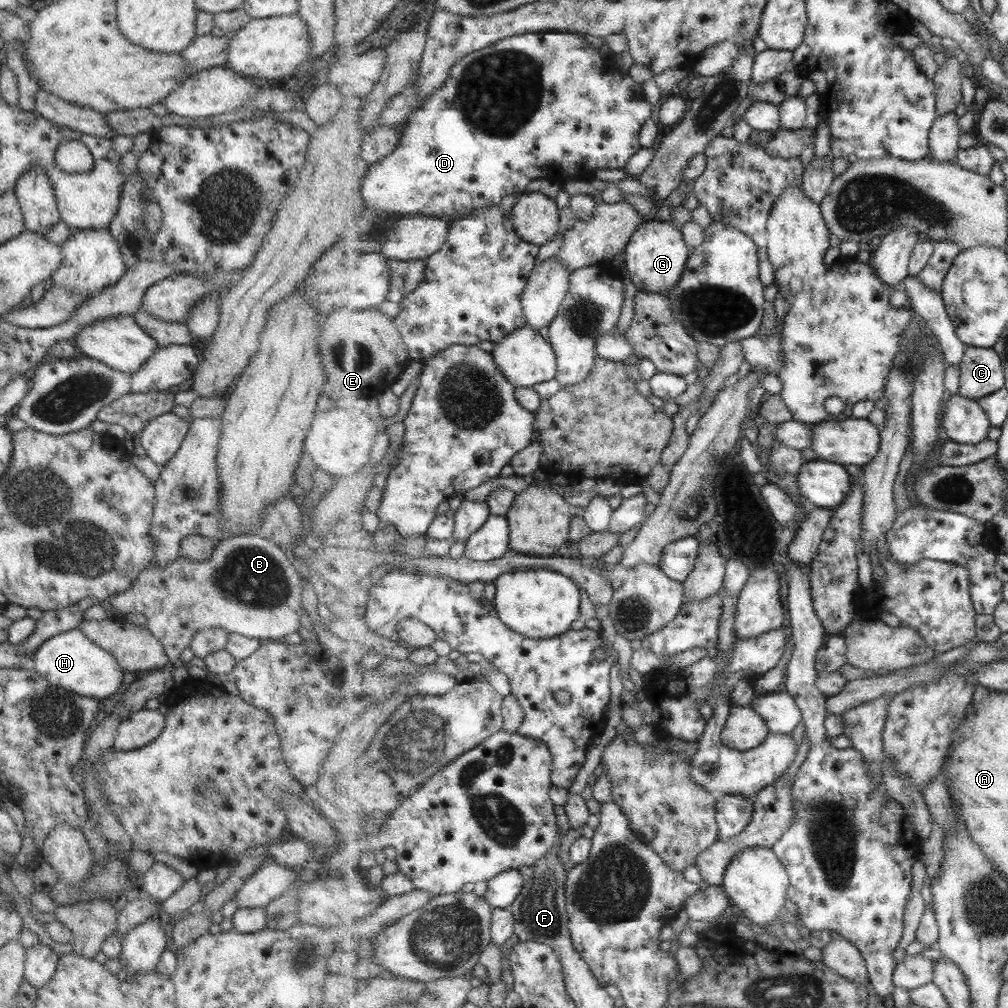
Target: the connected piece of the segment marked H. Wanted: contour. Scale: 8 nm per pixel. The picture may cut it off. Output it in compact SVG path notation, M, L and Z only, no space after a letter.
M78 626L50 636L41 643L33 653L30 668L49 684L92 699L107 698L110 694L119 692L125 673L111 654L93 644L87 636L83 636Z

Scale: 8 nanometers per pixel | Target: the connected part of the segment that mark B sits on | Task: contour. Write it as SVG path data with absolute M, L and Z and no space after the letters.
M240 535L223 539L213 547L208 560L191 561L179 556L167 565L147 566L132 581L124 592L113 594L106 602L119 614L139 613L146 618L146 627L167 655L170 663L179 663L179 654L189 646L195 633L201 629L219 627L229 633L267 640L282 640L282 637L299 628L299 615L302 609L301 577L289 562L289 554L271 540L255 535Z

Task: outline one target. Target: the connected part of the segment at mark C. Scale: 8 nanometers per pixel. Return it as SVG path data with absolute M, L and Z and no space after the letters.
M968 347L961 361L960 395L976 400L1006 386L1006 370L994 347Z

